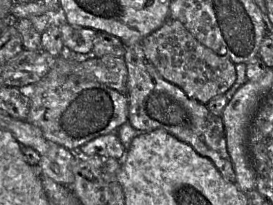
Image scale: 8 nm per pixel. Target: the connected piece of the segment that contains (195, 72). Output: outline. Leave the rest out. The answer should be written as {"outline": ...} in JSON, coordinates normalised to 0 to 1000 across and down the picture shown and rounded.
{"outline":[[[615,93],[586,137],[524,185],[516,215],[542,298],[597,385],[663,429],[685,473],[747,512],[780,478],[821,463],[861,405],[861,312],[736,215],[659,102]]]}

